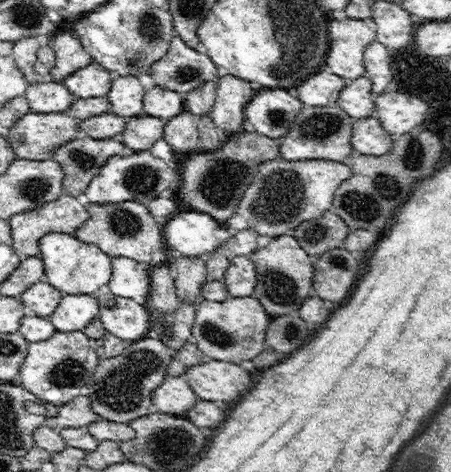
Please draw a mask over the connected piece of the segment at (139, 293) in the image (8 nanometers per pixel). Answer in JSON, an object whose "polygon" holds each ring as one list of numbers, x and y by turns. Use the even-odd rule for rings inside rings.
{"polygon":[[124,256,113,257,112,275,107,283,114,295,146,305,151,284,148,266]]}

